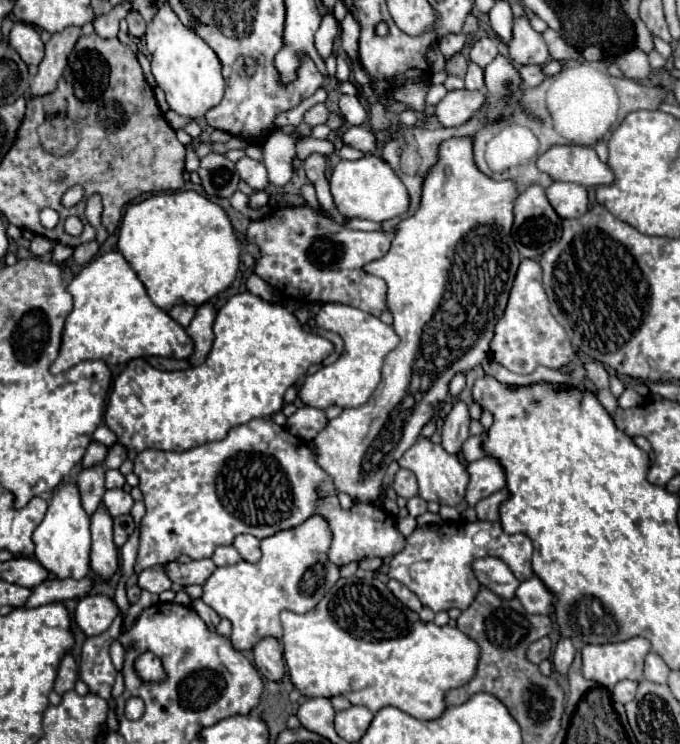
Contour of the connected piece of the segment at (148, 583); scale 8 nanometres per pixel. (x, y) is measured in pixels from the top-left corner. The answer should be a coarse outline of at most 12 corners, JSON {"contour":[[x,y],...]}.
{"contour":[[161,567],[145,569],[137,585],[151,593],[171,589]]}

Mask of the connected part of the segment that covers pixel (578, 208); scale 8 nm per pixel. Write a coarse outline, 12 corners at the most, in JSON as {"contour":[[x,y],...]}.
{"contour":[[553,181],[545,189],[561,219],[581,217],[583,185]]}

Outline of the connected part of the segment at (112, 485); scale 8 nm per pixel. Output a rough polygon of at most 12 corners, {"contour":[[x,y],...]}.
{"contour":[[105,471],[105,489],[125,485],[125,477],[119,471]]}

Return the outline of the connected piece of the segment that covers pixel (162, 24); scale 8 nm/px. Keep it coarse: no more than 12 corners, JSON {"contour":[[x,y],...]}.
{"contour":[[169,5],[147,23],[151,71],[169,107],[205,117],[221,63]]}

